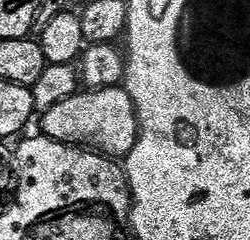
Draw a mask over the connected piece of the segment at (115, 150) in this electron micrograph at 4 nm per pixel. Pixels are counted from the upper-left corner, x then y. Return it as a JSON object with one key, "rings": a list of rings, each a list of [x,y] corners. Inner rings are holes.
{"rings":[[[125,87],[79,90],[72,98],[56,102],[52,110],[41,113],[41,135],[56,142],[89,148],[111,158],[125,158],[138,141],[138,112]]]}

